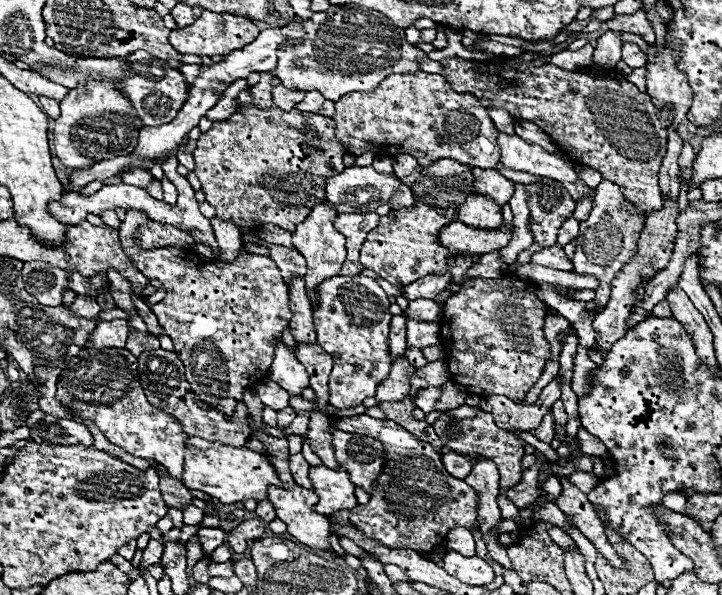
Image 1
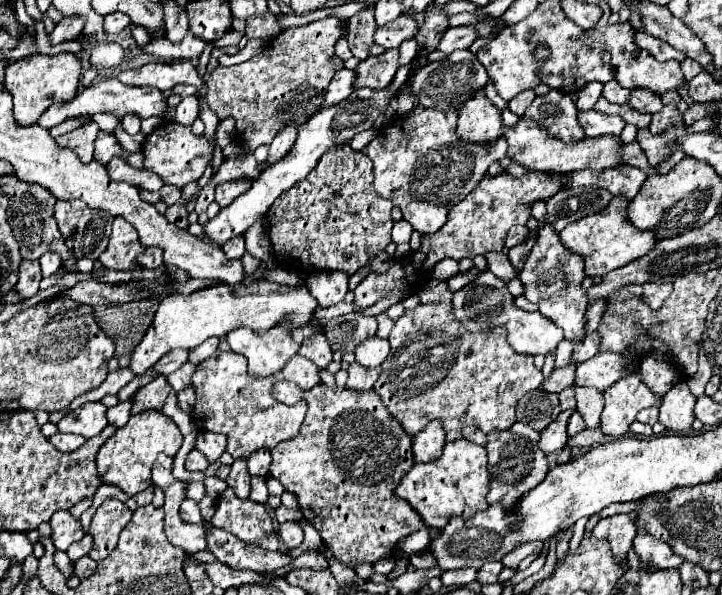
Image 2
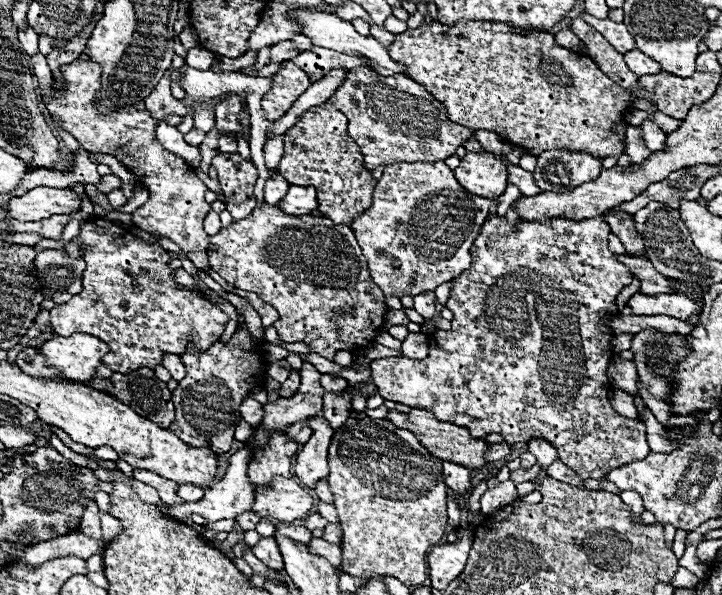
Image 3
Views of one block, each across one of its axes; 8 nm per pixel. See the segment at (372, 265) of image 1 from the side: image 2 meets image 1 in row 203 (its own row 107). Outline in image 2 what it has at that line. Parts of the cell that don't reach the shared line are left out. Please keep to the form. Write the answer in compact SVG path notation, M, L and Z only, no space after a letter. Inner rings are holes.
M416 106L414 110L394 116L362 150L374 162L374 188L382 198L400 206L406 222L422 236L434 234L446 224L454 204L464 200L488 172L494 160L506 156L508 142L498 138L496 146L468 144L456 134L456 110L432 110Z

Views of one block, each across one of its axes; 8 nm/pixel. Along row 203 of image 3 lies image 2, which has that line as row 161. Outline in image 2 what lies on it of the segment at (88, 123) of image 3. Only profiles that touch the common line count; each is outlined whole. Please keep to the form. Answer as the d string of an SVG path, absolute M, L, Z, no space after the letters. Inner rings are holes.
M164 122L162 126L154 128L142 142L142 152L146 156L148 170L156 172L164 184L184 188L188 182L198 181L204 174L206 162L212 156L212 148L204 136L194 136L188 126L176 122Z

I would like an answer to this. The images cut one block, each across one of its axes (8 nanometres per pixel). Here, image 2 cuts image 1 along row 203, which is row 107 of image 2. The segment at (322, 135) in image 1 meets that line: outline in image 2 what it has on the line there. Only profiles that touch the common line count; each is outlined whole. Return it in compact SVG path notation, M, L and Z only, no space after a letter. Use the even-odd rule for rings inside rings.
M338 18L318 20L306 26L288 28L272 38L260 54L236 66L216 66L206 82L208 108L220 118L236 120L236 144L252 154L258 146L270 146L274 136L290 126L308 122L322 108L322 98L332 76L344 68L334 54L336 40L344 34L346 22Z

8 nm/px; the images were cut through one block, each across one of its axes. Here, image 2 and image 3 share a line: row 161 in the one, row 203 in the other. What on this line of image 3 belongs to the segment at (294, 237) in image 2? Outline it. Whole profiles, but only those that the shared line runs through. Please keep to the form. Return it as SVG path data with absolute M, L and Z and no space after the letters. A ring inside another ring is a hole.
M330 104L314 106L302 114L300 122L284 134L284 156L278 164L282 178L296 186L312 184L318 190L318 210L334 222L350 224L370 206L376 186L372 172L362 166L362 154L347 132L348 120Z

